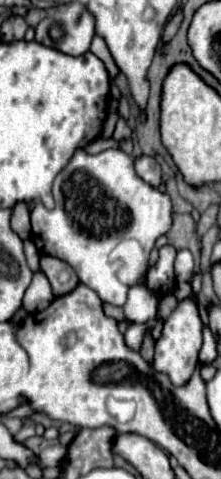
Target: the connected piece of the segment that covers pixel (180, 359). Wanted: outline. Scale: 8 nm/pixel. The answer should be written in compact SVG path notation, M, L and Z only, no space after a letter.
M177 305L173 309L171 317L165 321L161 337L155 341L155 363L153 363L153 367L159 373L165 373L175 387L187 385L187 381L191 379L191 375L197 367L197 361L199 361L197 355L199 355L199 349L203 343L201 327L203 327L203 323L201 323L201 317L199 317L199 311L195 305Z

